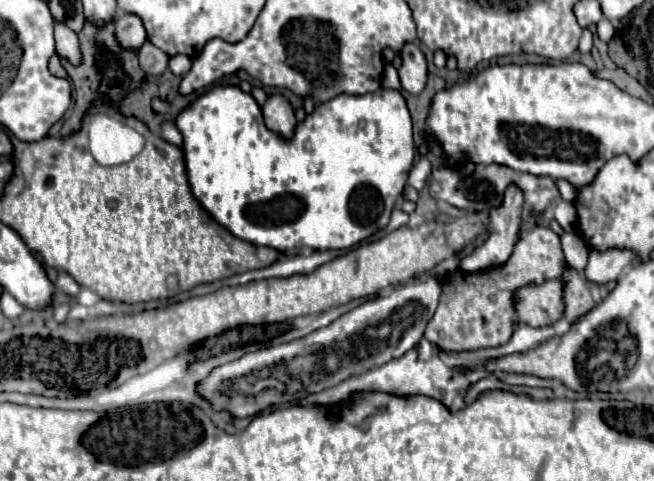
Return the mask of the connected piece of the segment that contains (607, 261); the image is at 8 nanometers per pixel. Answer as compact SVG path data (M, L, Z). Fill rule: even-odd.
M628 248L590 250L586 280L592 284L604 284L608 280L616 280L620 272L632 262L632 258L634 258L634 252Z

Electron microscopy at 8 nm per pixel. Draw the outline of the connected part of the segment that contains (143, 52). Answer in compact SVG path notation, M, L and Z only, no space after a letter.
M148 40L138 50L138 58L140 58L140 68L148 76L162 76L164 70L168 68L168 60L170 60L170 56L166 56L160 48L154 48L154 44L150 44Z

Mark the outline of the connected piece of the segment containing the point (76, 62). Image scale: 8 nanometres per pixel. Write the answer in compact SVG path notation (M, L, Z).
M56 22L54 24L54 34L56 34L56 54L64 60L68 60L72 66L80 66L82 64L82 52L80 52L80 44L78 44L78 36L66 28L66 24Z

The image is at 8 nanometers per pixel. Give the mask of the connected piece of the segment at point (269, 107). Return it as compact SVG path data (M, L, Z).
M274 94L274 96L268 96L266 104L262 106L262 114L264 114L264 124L276 132L278 136L290 140L292 134L294 134L294 128L296 128L296 118L294 118L294 110L290 106L290 102L280 96L280 94Z

